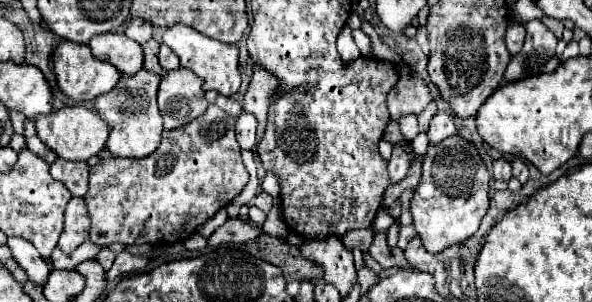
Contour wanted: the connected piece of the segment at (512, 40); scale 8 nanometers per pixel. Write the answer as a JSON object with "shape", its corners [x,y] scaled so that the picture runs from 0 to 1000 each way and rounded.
{"shape":[[[863,76],[856,89],[856,162],[863,169],[863,182],[873,182],[883,156],[883,136],[887,136],[887,89],[880,76]]]}

